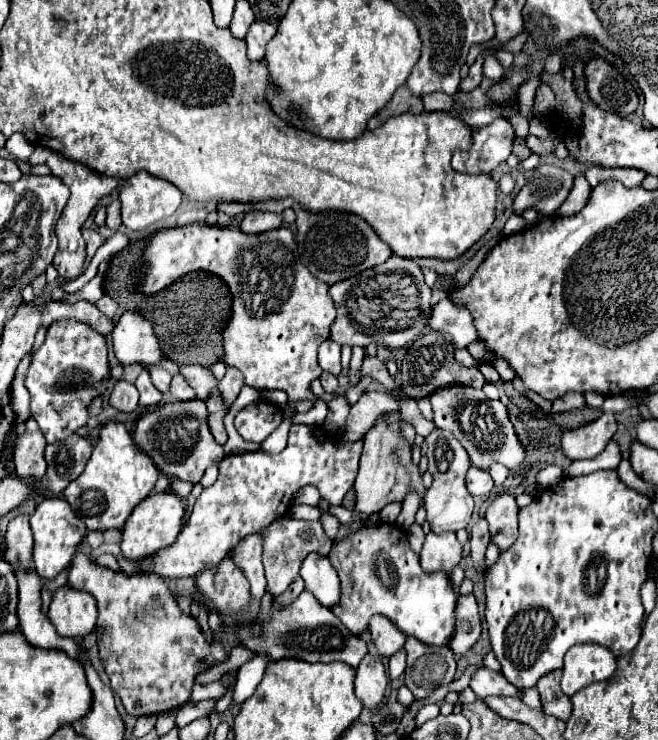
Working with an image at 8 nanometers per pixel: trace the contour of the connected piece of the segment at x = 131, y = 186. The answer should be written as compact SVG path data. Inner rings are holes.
M138 171L124 181L124 187L120 189L120 203L122 203L122 223L124 223L124 227L140 231L140 229L146 229L148 225L152 225L156 221L170 217L180 207L182 193L172 183L168 183L160 177L154 177L146 171Z

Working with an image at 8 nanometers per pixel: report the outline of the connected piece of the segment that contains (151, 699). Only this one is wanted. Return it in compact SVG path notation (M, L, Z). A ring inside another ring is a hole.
M78 547L68 567L68 585L96 597L100 657L114 693L134 717L184 705L198 675L196 663L204 659L212 667L216 661L226 659L222 645L206 643L198 623L178 607L168 585L154 573L126 575L124 571L100 567Z

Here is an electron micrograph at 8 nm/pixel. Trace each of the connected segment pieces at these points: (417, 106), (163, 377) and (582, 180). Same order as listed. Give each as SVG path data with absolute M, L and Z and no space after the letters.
M402 85L398 91L396 91L396 97L392 99L392 103L388 107L384 107L376 119L380 119L380 123L384 123L388 117L396 115L396 113L422 113L424 107L422 107L422 99L418 99L416 95L412 95L408 91L406 85Z
M156 365L148 367L148 373L150 373L150 377L152 377L154 387L160 389L162 393L168 393L168 387L170 387L170 379L172 379L172 375L170 375L166 369L156 367Z
M580 175L574 179L574 185L572 185L572 193L568 193L568 199L564 201L564 205L560 207L560 215L574 215L578 211L582 211L582 207L586 205L588 197L590 197L590 191L592 187L588 185L586 177Z

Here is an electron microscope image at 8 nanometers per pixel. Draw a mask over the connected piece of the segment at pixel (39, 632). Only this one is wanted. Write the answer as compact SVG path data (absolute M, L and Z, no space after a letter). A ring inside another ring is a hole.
M14 569L18 577L18 619L20 631L34 647L48 647L48 649L64 649L68 655L78 655L78 643L68 637L60 637L52 623L40 613L40 587L42 581L38 575L28 575L26 571Z

